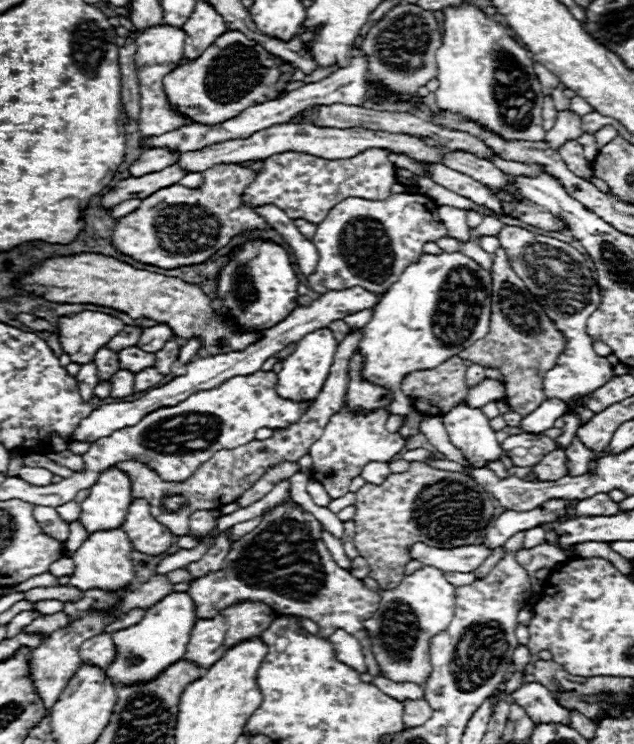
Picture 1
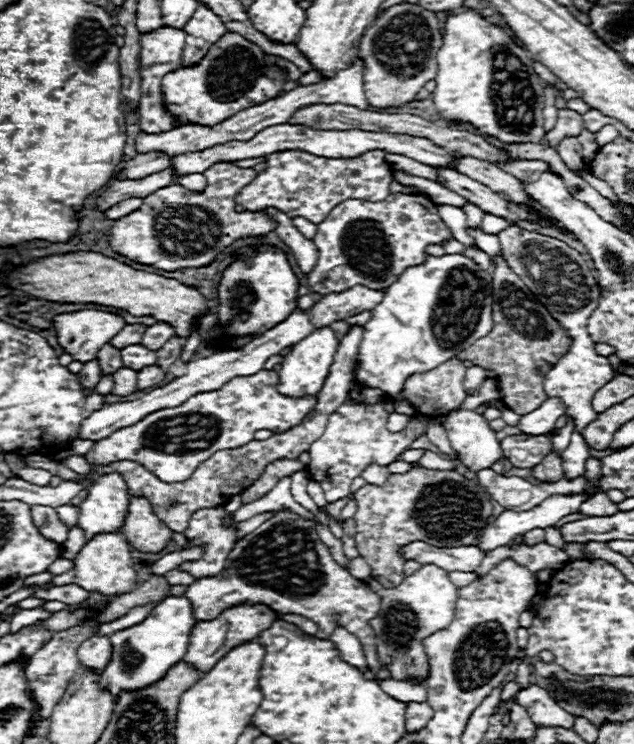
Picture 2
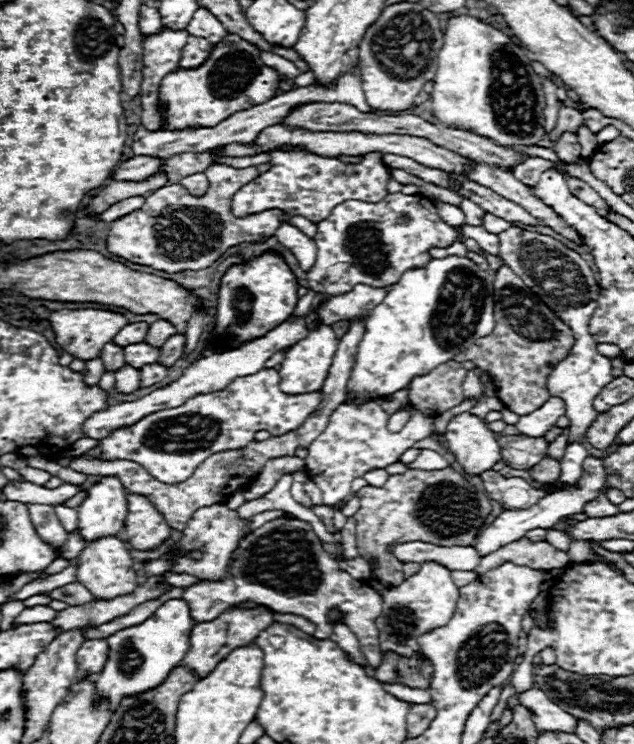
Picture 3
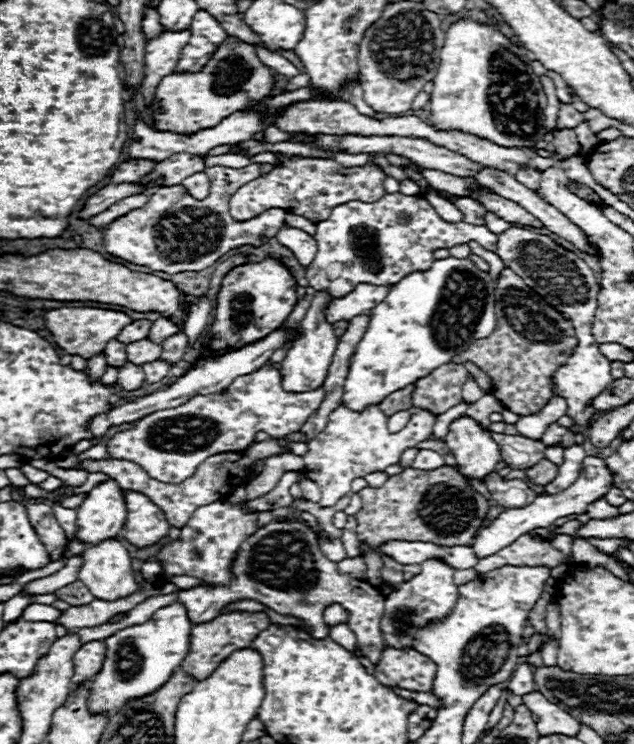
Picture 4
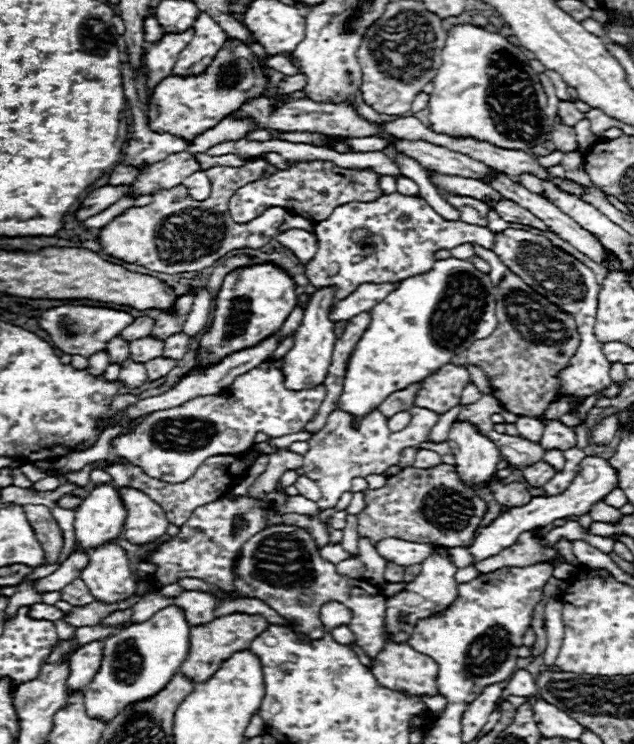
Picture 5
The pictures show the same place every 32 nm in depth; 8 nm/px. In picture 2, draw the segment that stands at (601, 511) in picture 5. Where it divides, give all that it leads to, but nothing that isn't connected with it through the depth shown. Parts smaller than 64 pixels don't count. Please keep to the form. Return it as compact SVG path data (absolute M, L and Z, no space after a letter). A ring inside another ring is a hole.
M604 492L592 496L580 508L580 514L584 514L584 516L612 516L616 512L618 512L618 506L614 502L610 502L610 498Z

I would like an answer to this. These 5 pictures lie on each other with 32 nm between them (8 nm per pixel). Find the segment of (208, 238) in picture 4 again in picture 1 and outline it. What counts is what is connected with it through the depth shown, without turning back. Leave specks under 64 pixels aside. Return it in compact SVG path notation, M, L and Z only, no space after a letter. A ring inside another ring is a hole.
M218 164L202 172L202 176L204 184L198 190L172 184L144 198L138 210L120 218L112 228L112 246L138 262L172 270L206 262L246 230L270 228L264 218L240 202L244 188L256 178L254 170L236 164Z

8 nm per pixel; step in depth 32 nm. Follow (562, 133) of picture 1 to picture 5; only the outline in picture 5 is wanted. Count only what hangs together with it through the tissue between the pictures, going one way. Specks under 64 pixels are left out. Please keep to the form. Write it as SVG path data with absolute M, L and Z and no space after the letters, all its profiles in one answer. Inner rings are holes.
M560 100L558 114L562 116L564 124L568 124L568 126L574 126L574 124L578 124L584 118L584 114L576 108L576 104L574 102L566 102L566 100Z

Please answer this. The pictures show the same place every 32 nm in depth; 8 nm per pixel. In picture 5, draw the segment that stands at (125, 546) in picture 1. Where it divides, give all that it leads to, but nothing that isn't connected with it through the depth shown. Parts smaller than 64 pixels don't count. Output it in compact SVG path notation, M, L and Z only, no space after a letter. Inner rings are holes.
M108 542L86 552L90 564L82 570L80 578L86 582L90 594L98 602L114 604L126 600L136 590L134 572L128 566L126 552L116 544Z

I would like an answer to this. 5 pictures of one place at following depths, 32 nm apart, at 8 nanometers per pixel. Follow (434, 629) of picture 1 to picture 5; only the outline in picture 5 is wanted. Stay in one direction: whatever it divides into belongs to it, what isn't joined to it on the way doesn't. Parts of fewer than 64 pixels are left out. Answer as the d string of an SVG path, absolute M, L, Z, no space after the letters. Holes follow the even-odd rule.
M440 548L436 550L434 554L430 554L430 558L426 558L422 562L422 572L406 584L404 592L392 596L386 600L386 630L390 634L388 640L394 640L394 642L408 642L410 634L414 632L412 628L416 626L416 622L420 618L426 618L434 612L442 612L450 606L450 602L456 600L458 596L458 582L454 578L456 574L456 566L450 562L450 554L446 548Z

